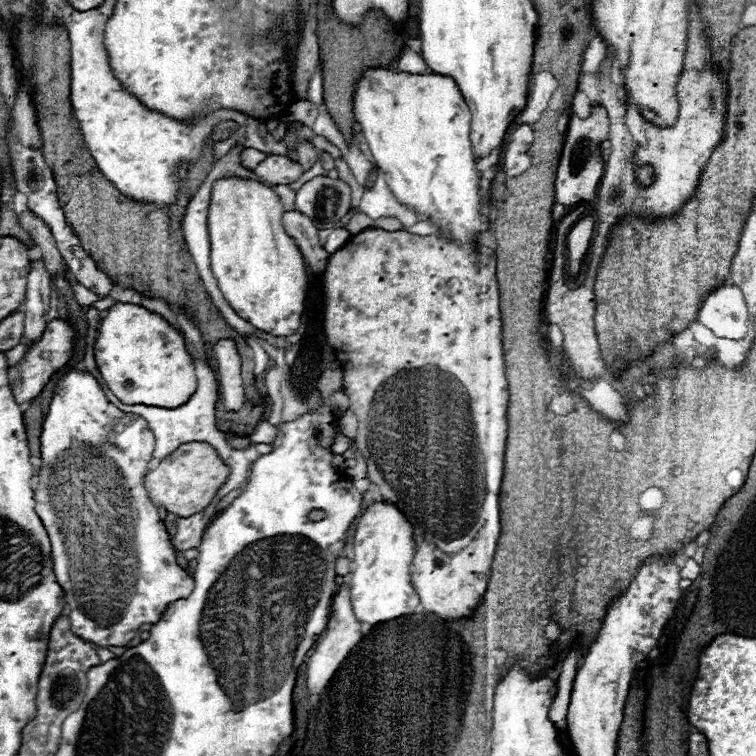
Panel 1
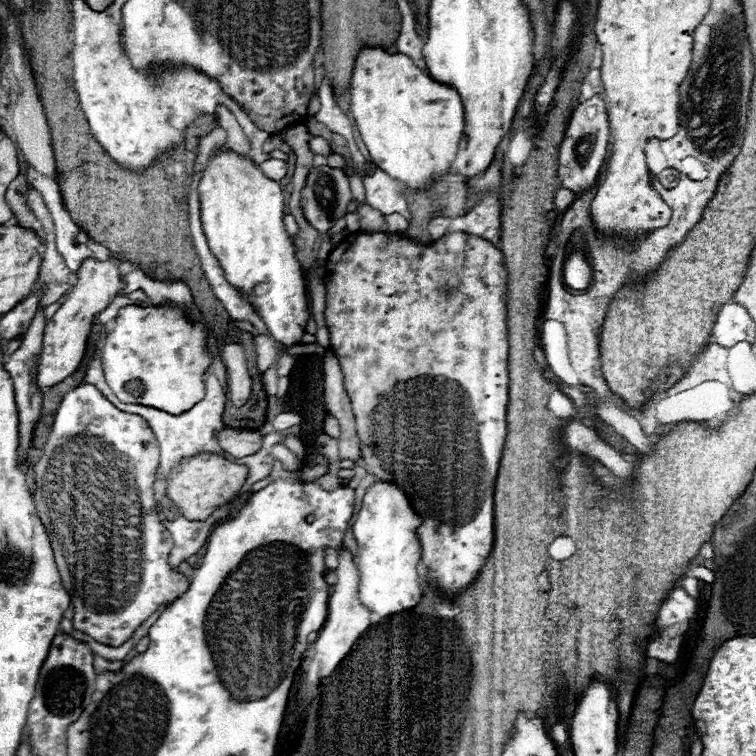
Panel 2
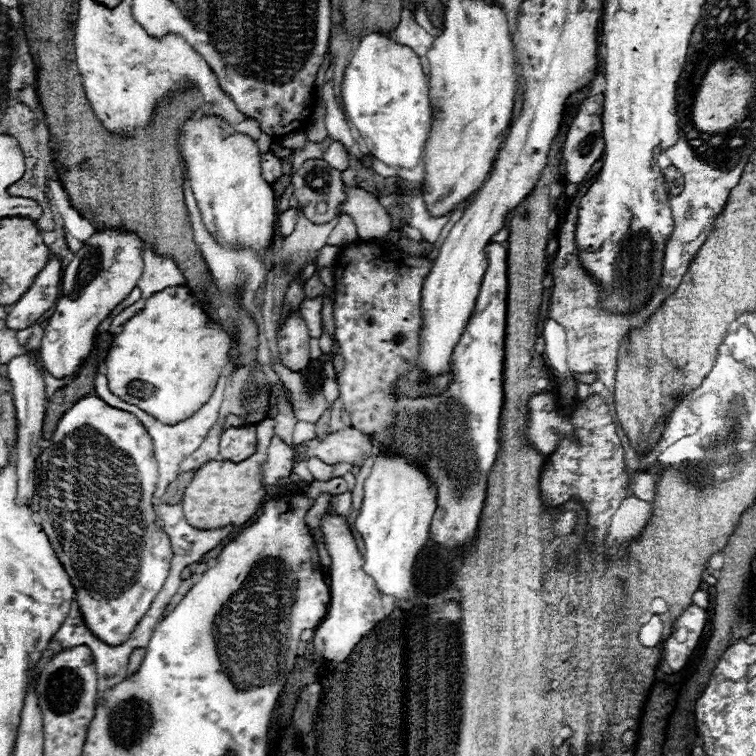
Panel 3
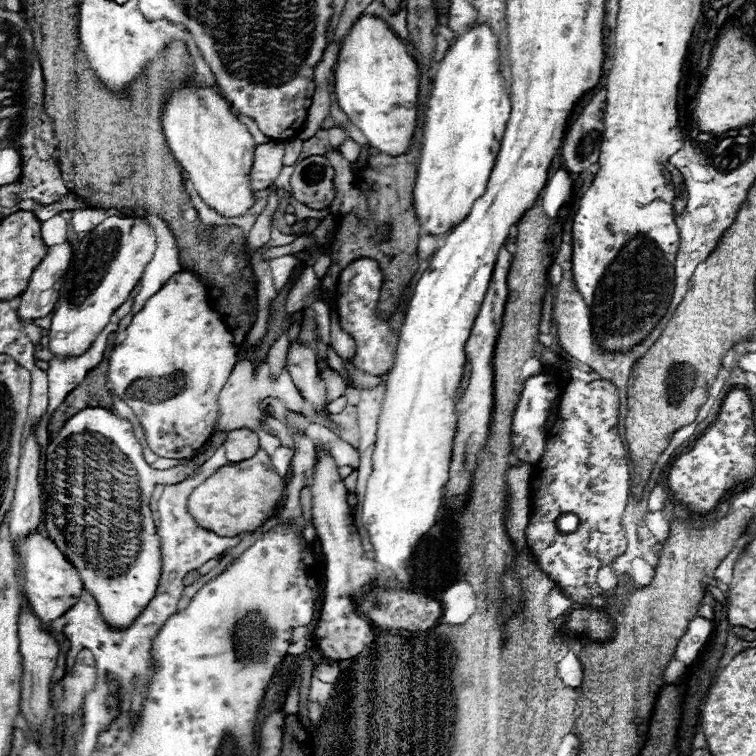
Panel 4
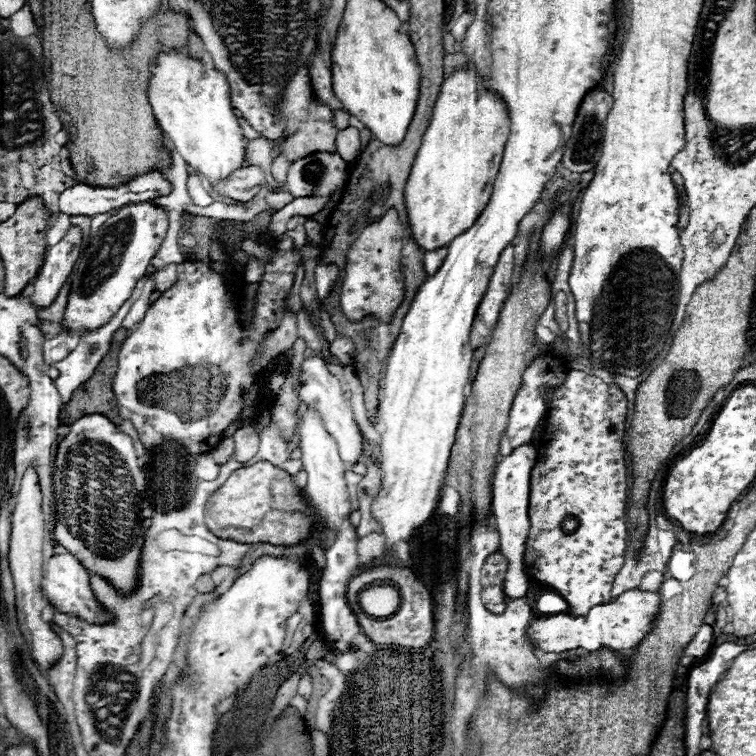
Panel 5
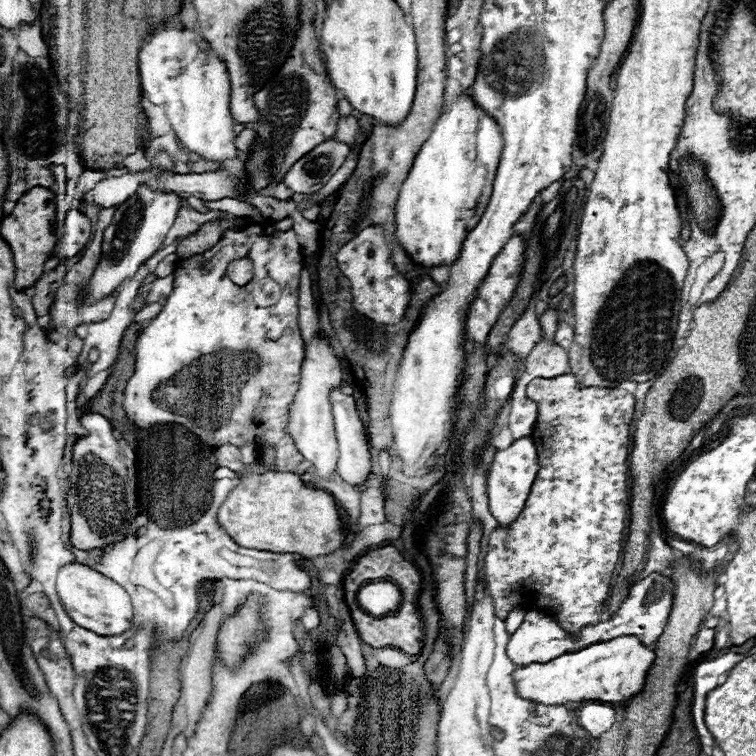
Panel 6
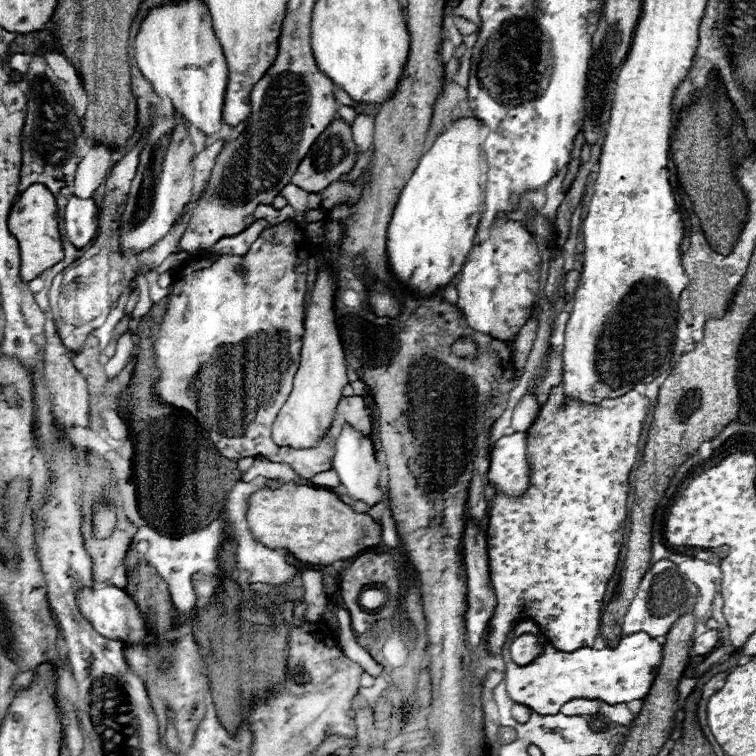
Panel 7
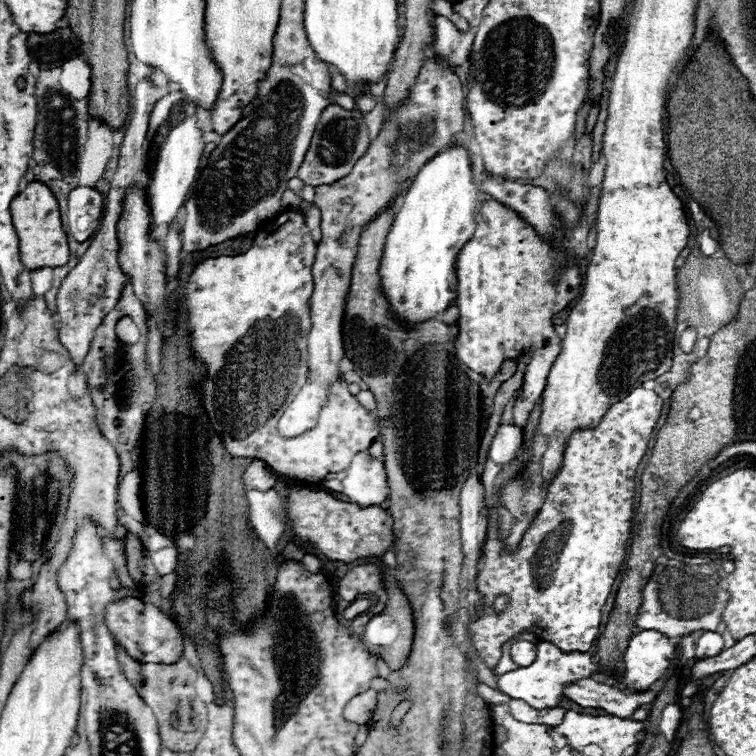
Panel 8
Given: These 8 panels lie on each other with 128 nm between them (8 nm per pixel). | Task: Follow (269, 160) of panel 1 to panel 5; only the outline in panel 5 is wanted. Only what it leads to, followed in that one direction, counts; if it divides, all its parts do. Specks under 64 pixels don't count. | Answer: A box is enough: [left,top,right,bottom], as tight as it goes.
[216,164,264,202]

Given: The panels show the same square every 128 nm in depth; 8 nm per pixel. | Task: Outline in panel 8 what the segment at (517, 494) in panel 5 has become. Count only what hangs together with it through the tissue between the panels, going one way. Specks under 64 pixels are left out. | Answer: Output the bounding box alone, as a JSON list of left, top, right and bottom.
[488,424,524,466]

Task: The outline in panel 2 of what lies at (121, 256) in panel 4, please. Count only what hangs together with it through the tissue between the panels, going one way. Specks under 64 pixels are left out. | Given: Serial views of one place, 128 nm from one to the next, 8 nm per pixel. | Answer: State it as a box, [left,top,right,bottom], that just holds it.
[36,260,122,388]

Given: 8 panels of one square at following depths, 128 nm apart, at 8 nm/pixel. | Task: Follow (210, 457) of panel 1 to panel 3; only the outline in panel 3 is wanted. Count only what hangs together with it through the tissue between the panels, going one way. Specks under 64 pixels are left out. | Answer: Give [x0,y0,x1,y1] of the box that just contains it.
[182,418,276,530]

